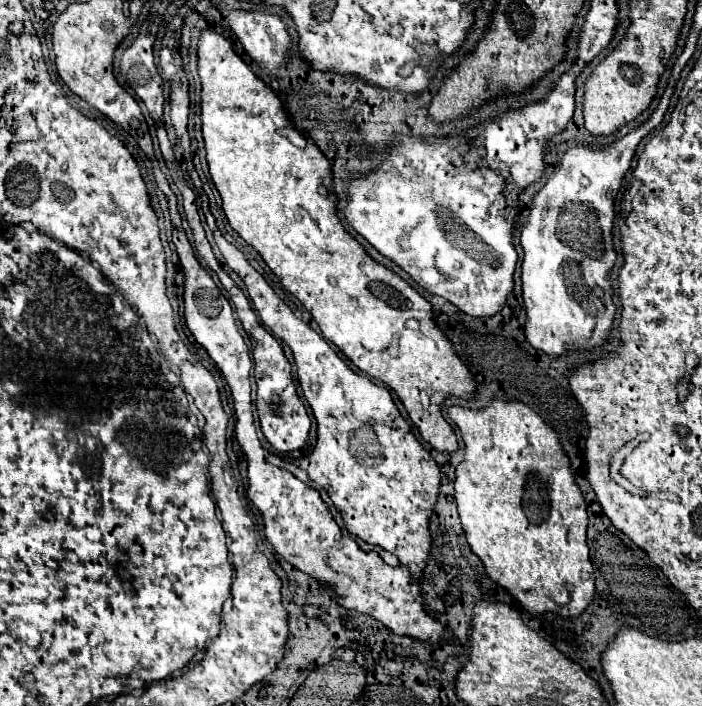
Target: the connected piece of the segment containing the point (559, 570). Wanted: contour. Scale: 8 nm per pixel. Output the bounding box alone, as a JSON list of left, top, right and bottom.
[449,398,595,616]

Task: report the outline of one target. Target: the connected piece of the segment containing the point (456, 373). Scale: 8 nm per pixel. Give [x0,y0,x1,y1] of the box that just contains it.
[197,28,475,452]

